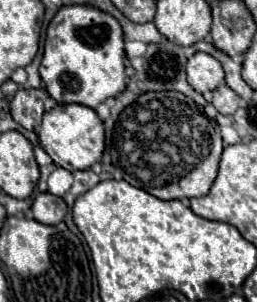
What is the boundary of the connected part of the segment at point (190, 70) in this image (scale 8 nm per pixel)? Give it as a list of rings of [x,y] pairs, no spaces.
[[[195,53],[187,61],[187,81],[201,95],[217,89],[217,85],[221,85],[223,79],[225,79],[223,67],[211,55],[207,55],[207,53]]]

